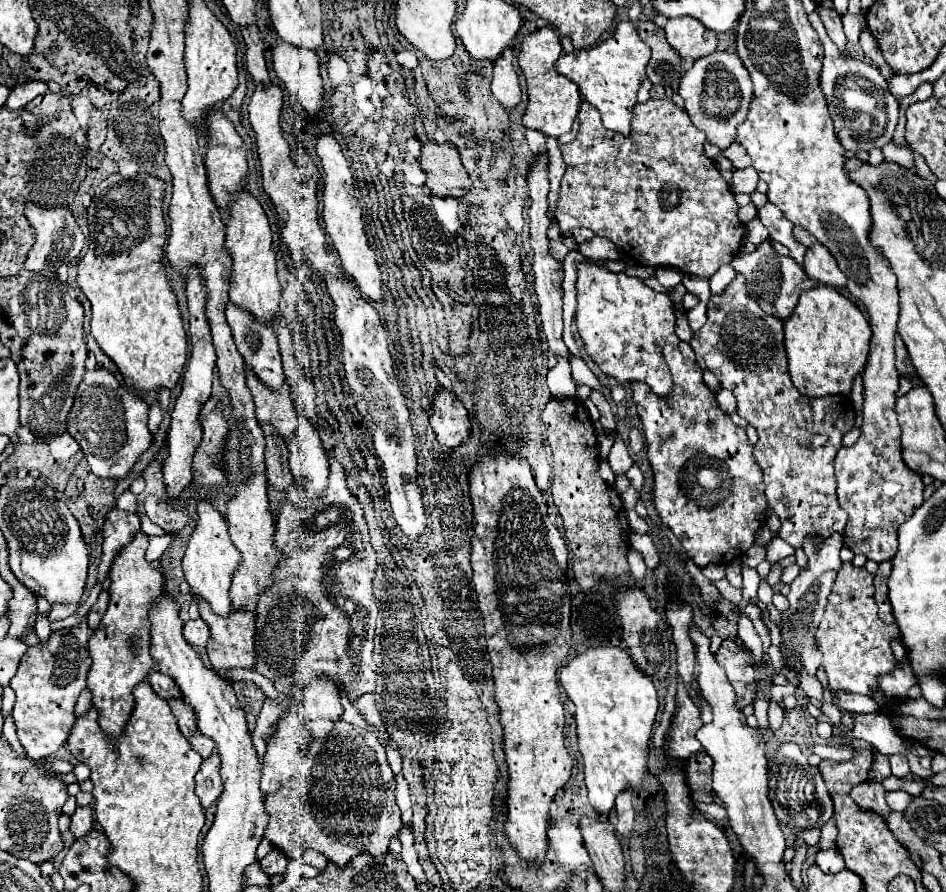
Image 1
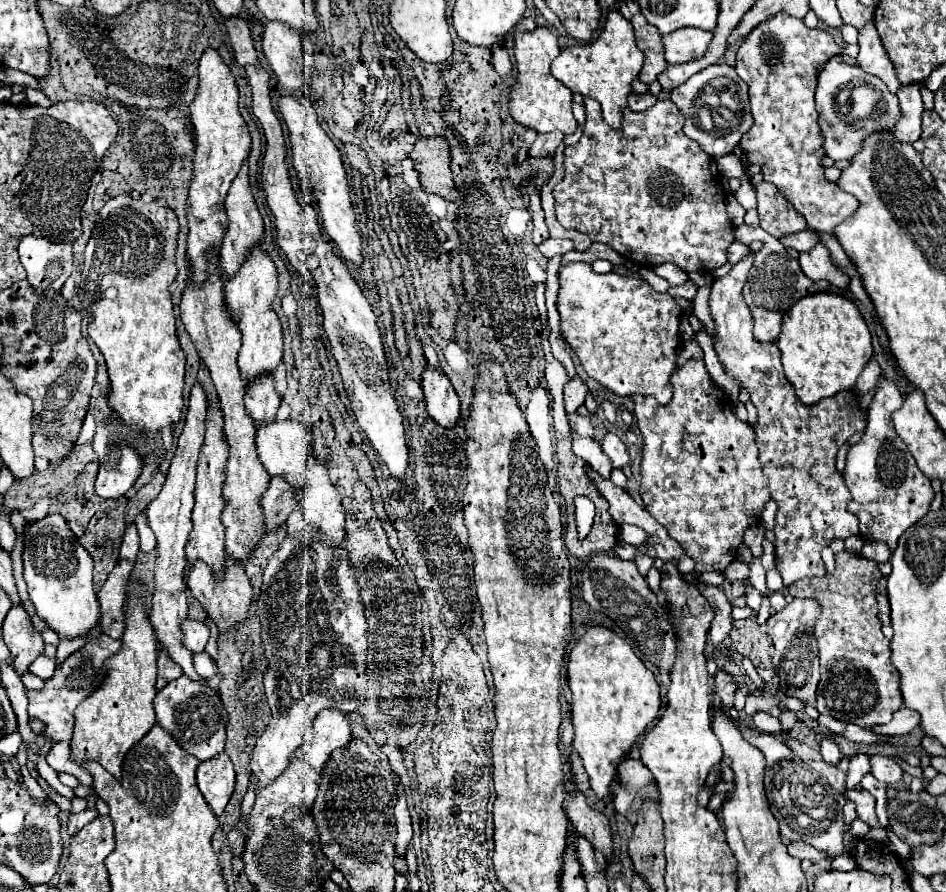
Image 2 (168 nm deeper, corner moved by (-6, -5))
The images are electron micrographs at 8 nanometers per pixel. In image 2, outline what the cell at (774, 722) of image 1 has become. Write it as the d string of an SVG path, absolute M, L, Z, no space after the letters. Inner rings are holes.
M756 712L754 716L752 716L752 720L754 720L754 726L760 730L760 732L770 732L770 734L778 734L780 732L780 720L778 718L774 718L774 716L770 716L770 714L766 714L766 712Z

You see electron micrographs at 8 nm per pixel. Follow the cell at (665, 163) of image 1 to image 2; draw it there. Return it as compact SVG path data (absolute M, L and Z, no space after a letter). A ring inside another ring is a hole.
M584 98L584 110L586 110L586 124L584 124L584 134L582 138L578 140L576 146L566 146L564 150L564 176L562 176L562 182L554 186L552 194L554 194L554 200L556 200L556 218L558 222L564 226L564 228L572 228L572 230L578 230L582 234L588 234L592 238L592 242L602 242L602 244L608 244L610 248L614 248L620 256L640 264L640 266L648 266L648 268L654 268L658 264L664 264L664 262L672 262L676 264L678 268L682 268L684 272L712 272L714 268L722 266L726 262L726 248L734 242L734 226L726 214L726 202L724 202L724 190L722 190L722 184L720 184L720 174L718 174L718 168L716 168L716 162L700 148L698 142L690 140L684 136L682 132L682 122L684 122L684 116L680 114L680 110L676 110L676 106L670 102L670 100L662 100L662 102L656 102L654 106L646 108L644 112L632 112L630 108L624 108L624 118L622 118L622 128L620 130L612 130L602 114L600 114L600 104L592 98Z

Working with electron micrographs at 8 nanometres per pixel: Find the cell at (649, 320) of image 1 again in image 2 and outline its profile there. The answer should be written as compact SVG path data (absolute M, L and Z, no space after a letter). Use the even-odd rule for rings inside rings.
M568 262L558 268L558 314L560 332L568 346L578 356L582 368L598 384L614 392L616 396L654 396L656 402L668 404L672 400L670 376L676 370L676 348L678 348L678 326L682 308L668 292L656 292L648 282L638 276L622 276L618 272L596 274L586 262Z

